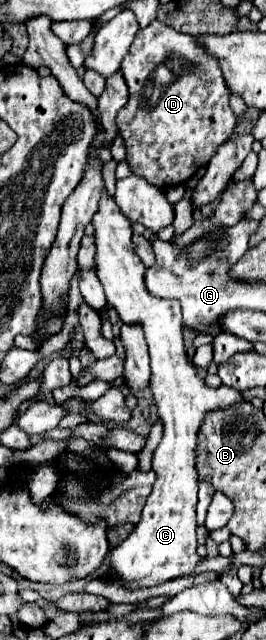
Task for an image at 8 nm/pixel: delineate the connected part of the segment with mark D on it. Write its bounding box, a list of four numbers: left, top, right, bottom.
[116,20,236,190]

